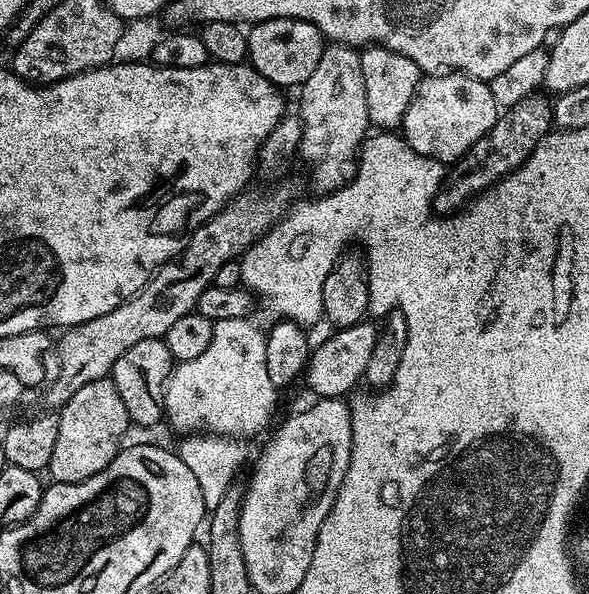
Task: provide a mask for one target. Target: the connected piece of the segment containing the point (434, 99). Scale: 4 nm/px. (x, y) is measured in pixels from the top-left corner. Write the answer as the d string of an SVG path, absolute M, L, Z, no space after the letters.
M438 73L425 76L418 83L414 99L404 116L402 136L414 151L435 161L455 163L478 139L494 127L498 106L490 95L488 82L467 73Z

